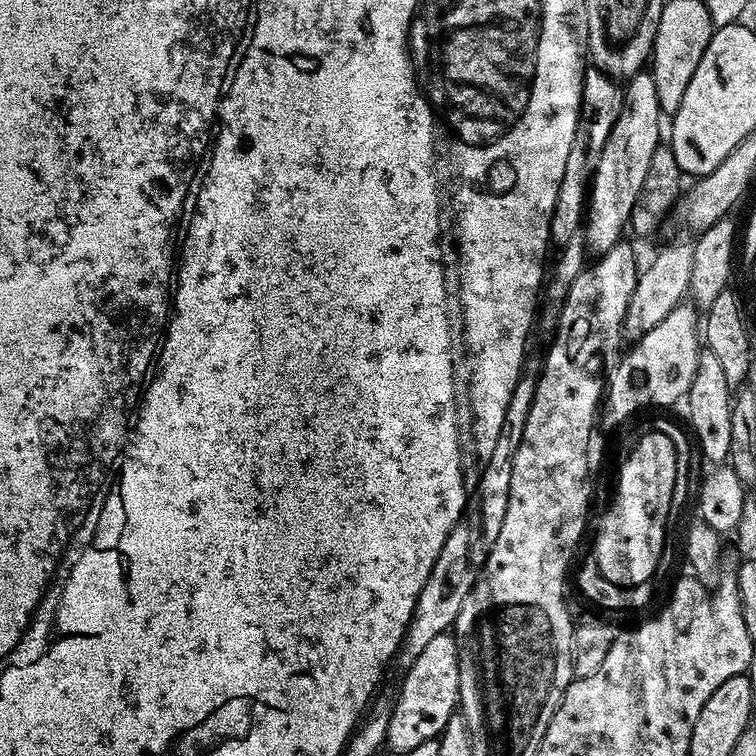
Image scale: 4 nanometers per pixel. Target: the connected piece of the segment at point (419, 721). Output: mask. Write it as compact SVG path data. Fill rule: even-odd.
M448 632L438 634L422 649L422 654L413 664L407 665L404 681L400 684L400 693L396 696L396 705L390 708L388 717L387 747L400 754L414 750L414 746L422 746L422 742L435 740L449 727L452 712L457 711L460 703L460 687L458 686L458 650L453 637Z

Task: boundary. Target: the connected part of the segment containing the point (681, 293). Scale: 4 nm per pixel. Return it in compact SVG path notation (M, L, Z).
M668 244L652 260L652 265L641 271L632 301L628 307L628 317L624 320L623 339L635 342L678 307L689 295L694 270L695 247L689 244Z

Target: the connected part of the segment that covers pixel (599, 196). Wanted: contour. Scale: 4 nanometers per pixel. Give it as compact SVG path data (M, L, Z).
M651 71L635 72L623 85L624 109L610 130L610 139L600 155L596 175L592 177L590 199L586 205L586 225L582 230L589 253L603 254L621 243L620 236L629 227L634 202L646 182L646 170L650 170L650 160L654 150L661 147L660 120L662 113L658 106L658 90L654 86Z

